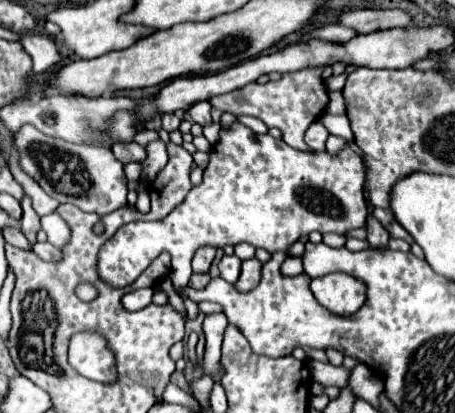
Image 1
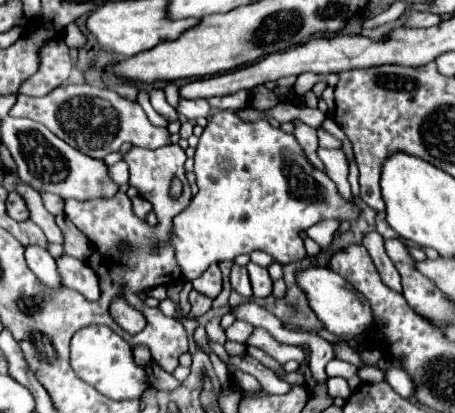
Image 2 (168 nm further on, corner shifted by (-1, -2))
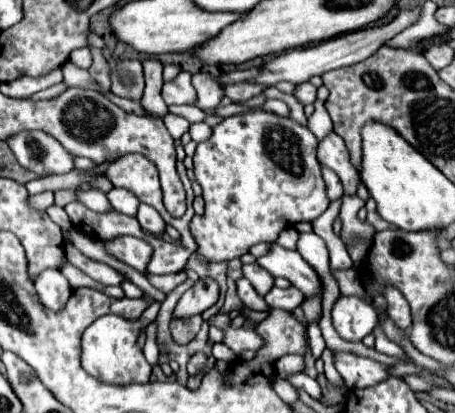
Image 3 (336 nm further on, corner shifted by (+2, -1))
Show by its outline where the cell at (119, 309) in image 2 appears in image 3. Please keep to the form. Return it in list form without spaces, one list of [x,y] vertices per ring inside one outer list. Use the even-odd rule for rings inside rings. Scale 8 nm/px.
[[[66,245],[66,257],[68,257],[68,261],[74,267],[78,267],[80,271],[84,271],[86,275],[90,275],[92,279],[96,279],[103,286],[111,286],[124,281],[124,275],[122,273],[118,273],[110,265],[104,265],[104,263],[98,263],[98,261],[88,259],[74,245]]]

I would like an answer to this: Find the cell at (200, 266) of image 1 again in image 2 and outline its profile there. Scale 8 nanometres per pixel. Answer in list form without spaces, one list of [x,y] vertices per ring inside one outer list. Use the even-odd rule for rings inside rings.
[[[213,262],[197,280],[193,280],[193,288],[209,298],[215,298],[221,292],[221,270],[219,264]]]

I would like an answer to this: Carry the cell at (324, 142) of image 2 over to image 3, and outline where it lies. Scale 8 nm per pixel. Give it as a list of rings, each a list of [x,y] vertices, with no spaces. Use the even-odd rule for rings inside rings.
[[[330,131],[318,145],[318,161],[326,167],[330,167],[342,181],[344,193],[354,195],[358,185],[360,185],[360,175],[358,169],[350,163],[350,151],[344,143],[344,139]]]

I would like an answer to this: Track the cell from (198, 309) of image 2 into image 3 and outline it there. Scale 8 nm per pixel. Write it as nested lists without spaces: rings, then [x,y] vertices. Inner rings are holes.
[[[190,317],[190,319],[172,319],[170,321],[170,333],[172,333],[172,339],[174,343],[178,345],[186,345],[190,343],[196,333],[200,331],[202,327],[202,317]]]

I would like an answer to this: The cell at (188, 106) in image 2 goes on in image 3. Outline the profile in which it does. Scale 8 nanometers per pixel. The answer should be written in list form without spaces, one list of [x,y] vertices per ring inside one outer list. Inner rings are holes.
[[[180,71],[172,81],[164,83],[162,87],[162,99],[166,105],[192,105],[194,103],[194,87],[192,87],[192,75],[188,71]]]

